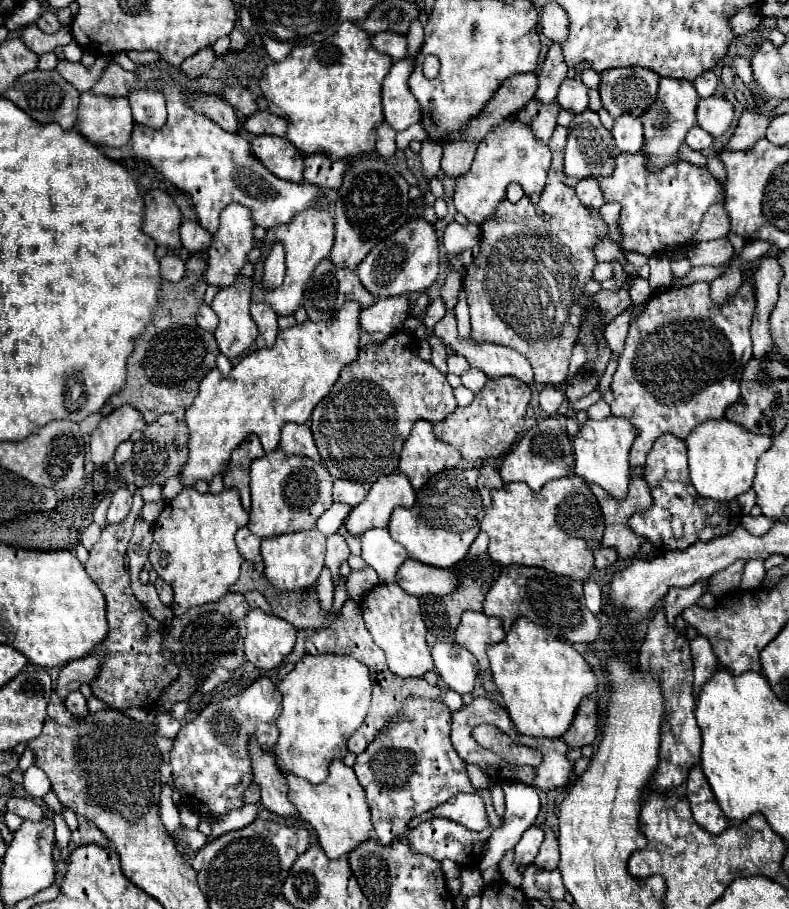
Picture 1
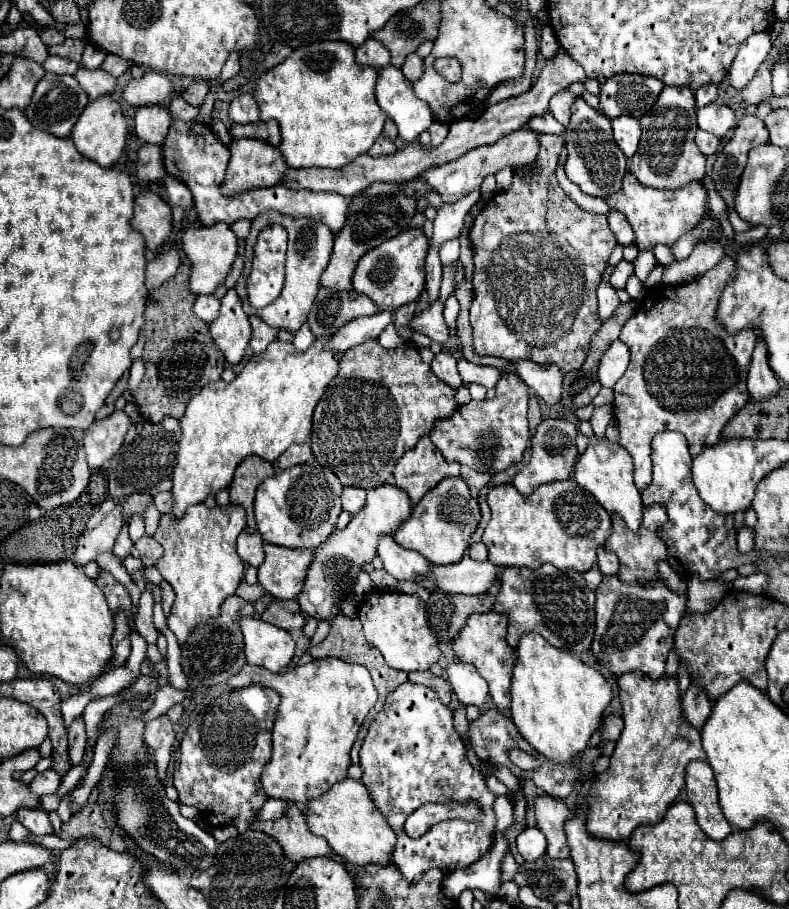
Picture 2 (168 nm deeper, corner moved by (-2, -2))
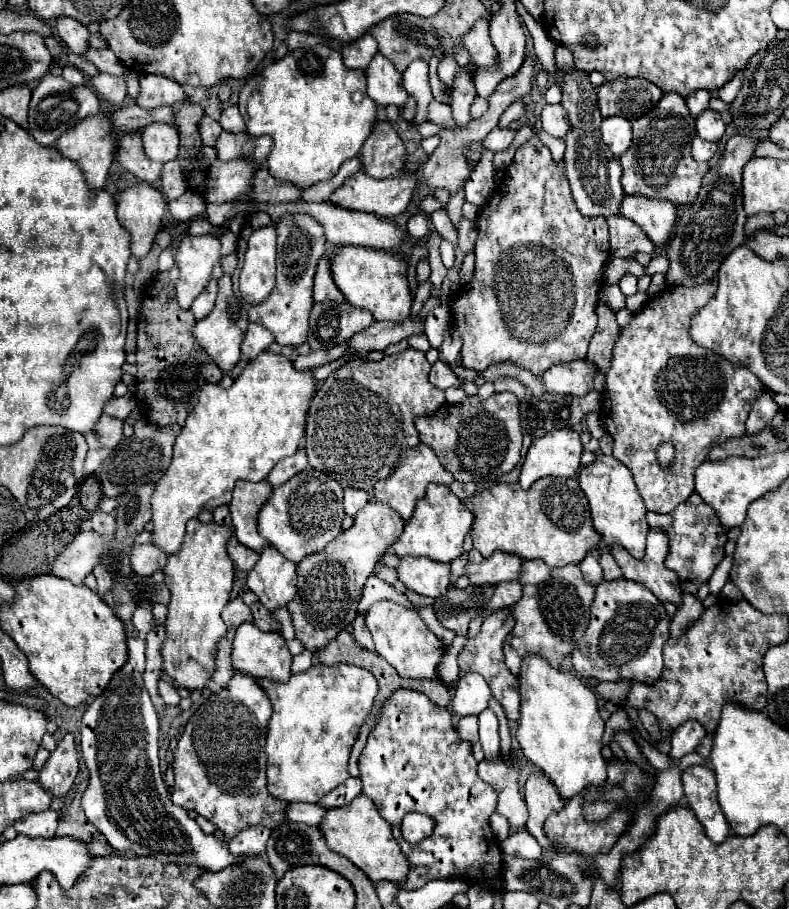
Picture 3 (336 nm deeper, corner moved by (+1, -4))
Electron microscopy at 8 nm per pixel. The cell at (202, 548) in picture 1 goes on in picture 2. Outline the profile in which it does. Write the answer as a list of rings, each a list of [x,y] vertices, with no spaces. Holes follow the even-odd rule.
[[[200,502],[190,506],[182,518],[162,514],[154,538],[164,548],[164,556],[156,562],[156,568],[176,592],[168,628],[176,634],[180,644],[186,642],[190,630],[194,630],[198,622],[220,614],[220,604],[236,592],[244,578],[244,562],[236,554],[236,538],[244,528],[246,512],[236,504],[208,508]]]

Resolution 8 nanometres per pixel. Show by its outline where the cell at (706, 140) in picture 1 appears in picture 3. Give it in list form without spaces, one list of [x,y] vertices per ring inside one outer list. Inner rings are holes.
[[[695,138],[693,140],[693,148],[691,148],[691,154],[697,162],[709,162],[717,152],[717,142],[707,142],[703,138]]]

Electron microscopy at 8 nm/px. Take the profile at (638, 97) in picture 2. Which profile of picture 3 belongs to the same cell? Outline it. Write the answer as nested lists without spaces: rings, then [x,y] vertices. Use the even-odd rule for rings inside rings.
[[[623,78],[605,82],[597,90],[599,98],[599,110],[603,118],[609,116],[623,116],[627,120],[635,120],[659,102],[663,92],[643,78]]]

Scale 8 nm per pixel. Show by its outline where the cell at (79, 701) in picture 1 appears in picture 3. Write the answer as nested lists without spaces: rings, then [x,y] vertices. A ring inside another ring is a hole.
[[[65,734],[65,738],[57,744],[55,752],[47,758],[45,766],[39,772],[39,782],[53,792],[57,798],[65,798],[75,776],[77,776],[77,750],[73,742],[73,734]]]

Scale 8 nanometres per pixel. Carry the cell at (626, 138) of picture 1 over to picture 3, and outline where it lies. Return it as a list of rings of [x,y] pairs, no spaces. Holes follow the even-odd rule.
[[[621,116],[605,118],[601,122],[601,136],[609,150],[619,158],[631,144],[631,122]]]

